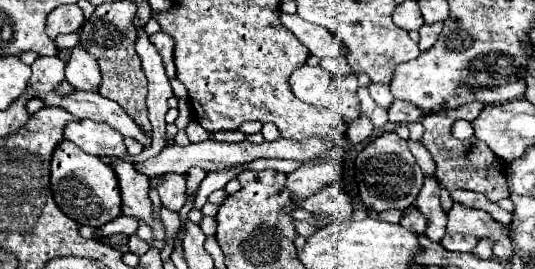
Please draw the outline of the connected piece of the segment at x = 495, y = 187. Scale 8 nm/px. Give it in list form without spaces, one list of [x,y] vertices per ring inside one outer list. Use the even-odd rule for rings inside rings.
[[[472,102],[472,104],[464,104],[462,108],[456,108],[452,112],[436,112],[436,114],[424,114],[422,118],[422,124],[424,124],[424,136],[422,136],[422,144],[426,146],[426,150],[432,154],[434,162],[436,162],[436,176],[438,180],[452,192],[452,190],[458,190],[458,188],[464,188],[464,190],[474,190],[474,192],[482,192],[486,194],[488,200],[492,202],[498,202],[502,198],[508,196],[508,186],[506,186],[506,178],[502,176],[502,160],[492,154],[492,150],[478,142],[476,138],[472,140],[466,140],[466,142],[460,142],[460,140],[454,140],[450,136],[450,126],[454,120],[458,118],[464,118],[464,120],[474,120],[480,110],[484,106],[480,102]]]

